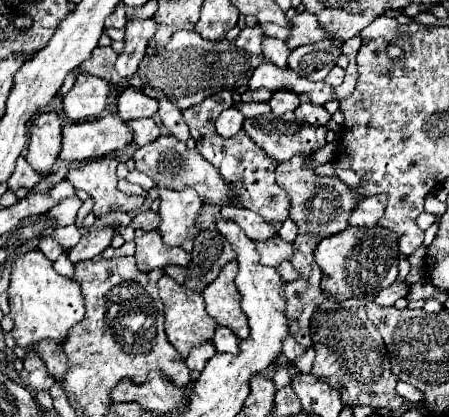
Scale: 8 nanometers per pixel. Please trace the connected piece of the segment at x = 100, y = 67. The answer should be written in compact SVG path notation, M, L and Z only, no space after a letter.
M109 46L109 48L103 48L103 54L93 54L93 58L85 60L79 68L75 68L75 72L89 72L89 74L93 74L93 76L99 76L99 78L109 80L111 84L141 88L143 82L141 82L139 74L135 74L133 78L121 78L121 76L113 70L113 68L115 68L115 60L117 60L117 54L115 54L115 50Z

